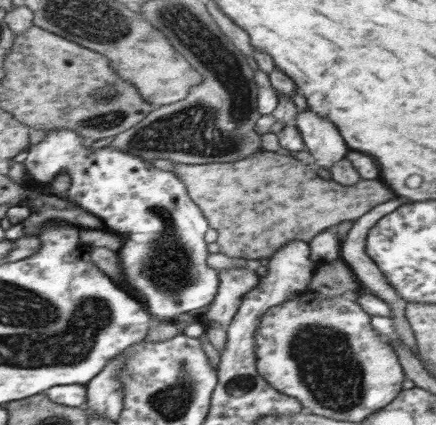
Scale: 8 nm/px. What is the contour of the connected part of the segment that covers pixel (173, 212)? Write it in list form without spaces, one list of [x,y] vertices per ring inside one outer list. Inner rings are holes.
[[[53,128],[52,131],[45,132],[41,142],[37,142],[37,144],[33,144],[32,147],[27,149],[27,156],[23,161],[26,173],[29,174],[31,178],[34,178],[35,181],[45,183],[52,181],[59,172],[67,173],[70,178],[70,185],[65,191],[67,199],[77,204],[79,208],[91,212],[93,216],[101,220],[104,229],[119,235],[119,238],[123,238],[123,246],[121,246],[121,250],[119,250],[119,262],[121,262],[121,268],[123,268],[123,272],[125,272],[125,280],[131,282],[133,288],[141,292],[143,303],[146,305],[149,312],[152,313],[153,324],[151,327],[161,324],[161,322],[169,323],[171,322],[171,318],[175,318],[177,314],[183,314],[183,312],[189,312],[189,310],[207,306],[211,300],[214,300],[213,296],[215,296],[215,290],[219,290],[217,288],[217,274],[215,274],[215,270],[206,266],[207,250],[205,250],[205,242],[203,242],[203,232],[207,230],[208,220],[206,217],[203,218],[204,214],[201,208],[188,196],[184,182],[172,171],[159,170],[159,168],[155,168],[150,161],[145,161],[139,156],[133,156],[132,153],[121,152],[120,149],[109,148],[109,146],[103,148],[89,148],[89,143],[90,141],[85,140],[83,137],[79,136],[79,134],[73,132],[73,130],[65,128],[55,130],[55,128]]]

